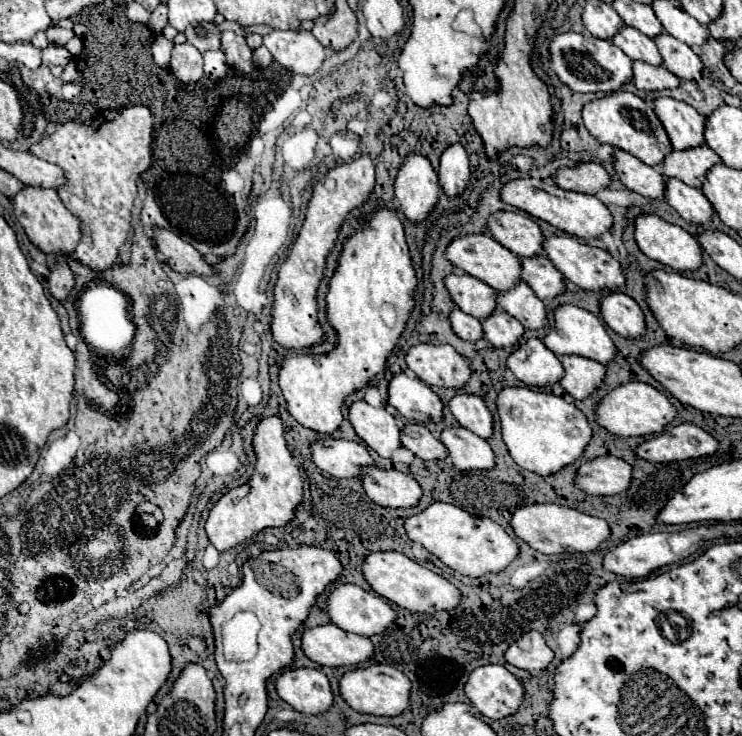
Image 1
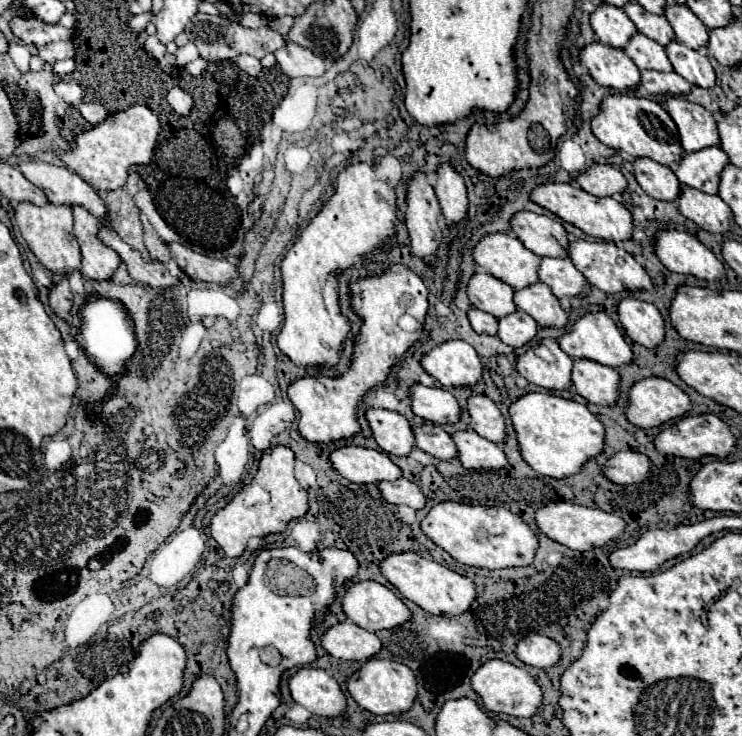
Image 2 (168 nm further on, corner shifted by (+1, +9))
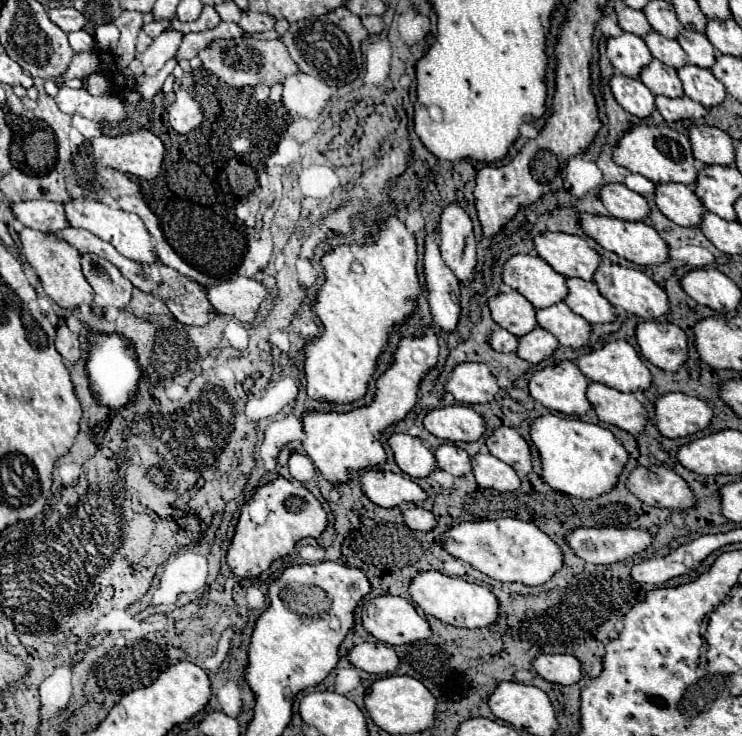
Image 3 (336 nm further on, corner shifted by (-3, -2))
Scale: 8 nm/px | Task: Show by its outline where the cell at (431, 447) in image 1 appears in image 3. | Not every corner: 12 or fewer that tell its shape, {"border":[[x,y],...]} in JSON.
{"border":[[454,443],[434,449],[442,471],[456,477],[472,471],[470,455]]}

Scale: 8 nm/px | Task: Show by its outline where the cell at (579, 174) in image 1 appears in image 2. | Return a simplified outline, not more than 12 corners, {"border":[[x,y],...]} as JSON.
{"border":[[592,164],[576,182],[600,198],[622,194],[624,174],[608,164]]}

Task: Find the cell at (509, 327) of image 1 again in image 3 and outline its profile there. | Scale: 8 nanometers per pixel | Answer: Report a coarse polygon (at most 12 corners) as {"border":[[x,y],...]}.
{"border":[[536,327],[518,339],[516,355],[538,365],[558,347],[550,331]]}

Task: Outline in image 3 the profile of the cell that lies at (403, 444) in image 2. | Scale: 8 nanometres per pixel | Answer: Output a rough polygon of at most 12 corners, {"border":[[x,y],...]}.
{"border":[[392,433],[396,465],[414,479],[428,477],[434,455],[418,437]]}

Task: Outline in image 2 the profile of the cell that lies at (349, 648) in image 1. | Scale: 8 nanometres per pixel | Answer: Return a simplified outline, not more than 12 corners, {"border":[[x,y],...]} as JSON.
{"border":[[346,620],[322,636],[334,658],[364,662],[380,652],[376,634]]}

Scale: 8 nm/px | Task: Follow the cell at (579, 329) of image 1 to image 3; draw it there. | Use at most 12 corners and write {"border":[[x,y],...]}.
{"border":[[626,339],[580,355],[590,381],[618,391],[650,387],[650,371]]}

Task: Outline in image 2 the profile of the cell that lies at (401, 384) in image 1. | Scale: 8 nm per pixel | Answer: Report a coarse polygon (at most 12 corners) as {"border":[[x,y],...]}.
{"border":[[416,384],[412,412],[432,424],[456,424],[462,408],[442,388]]}

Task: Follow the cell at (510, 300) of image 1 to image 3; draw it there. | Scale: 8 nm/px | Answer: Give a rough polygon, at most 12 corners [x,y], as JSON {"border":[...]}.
{"border":[[566,303],[536,309],[536,321],[560,345],[588,343],[590,325]]}

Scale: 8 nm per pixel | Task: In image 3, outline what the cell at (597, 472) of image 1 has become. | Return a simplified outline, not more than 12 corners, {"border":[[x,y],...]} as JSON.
{"border":[[636,467],[626,487],[652,507],[688,509],[694,493],[664,467]]}

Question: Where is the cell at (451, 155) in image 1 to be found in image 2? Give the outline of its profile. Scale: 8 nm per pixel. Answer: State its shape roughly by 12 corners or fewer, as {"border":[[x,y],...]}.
{"border":[[450,162],[438,168],[436,198],[448,226],[468,214],[462,176]]}

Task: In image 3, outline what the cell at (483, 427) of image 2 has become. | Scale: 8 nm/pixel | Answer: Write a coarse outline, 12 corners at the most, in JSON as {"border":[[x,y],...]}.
{"border":[[496,427],[484,445],[518,475],[532,469],[530,447],[514,427]]}

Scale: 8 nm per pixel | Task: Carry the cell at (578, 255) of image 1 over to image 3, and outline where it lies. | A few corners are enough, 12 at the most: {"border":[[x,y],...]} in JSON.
{"border":[[602,263],[594,283],[616,307],[642,319],[668,313],[646,273]]}

